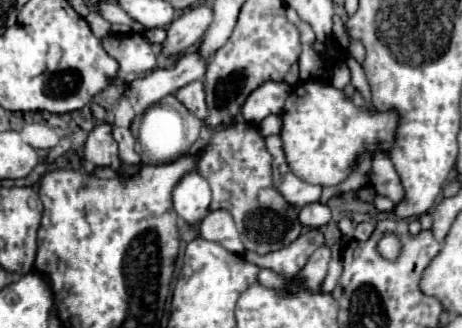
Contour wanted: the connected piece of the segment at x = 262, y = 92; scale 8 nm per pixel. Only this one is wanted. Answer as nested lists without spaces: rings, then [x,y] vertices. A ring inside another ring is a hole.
[[[265,82],[247,98],[243,106],[243,118],[249,124],[259,124],[269,114],[281,114],[289,92],[291,86],[285,82]]]

